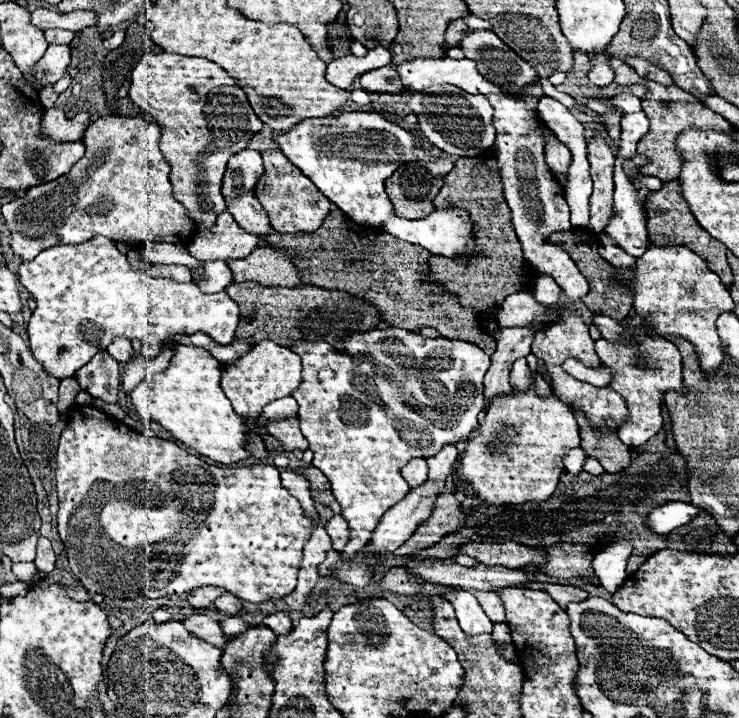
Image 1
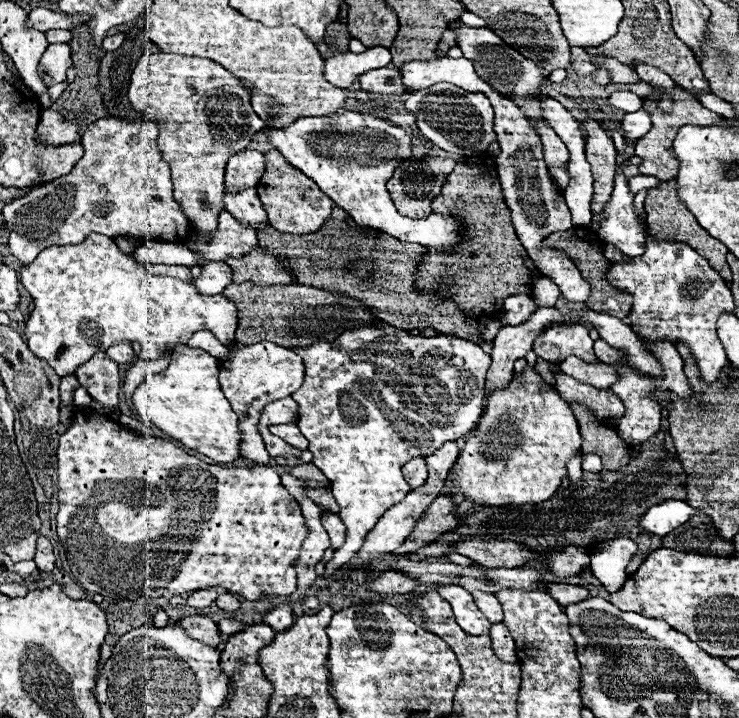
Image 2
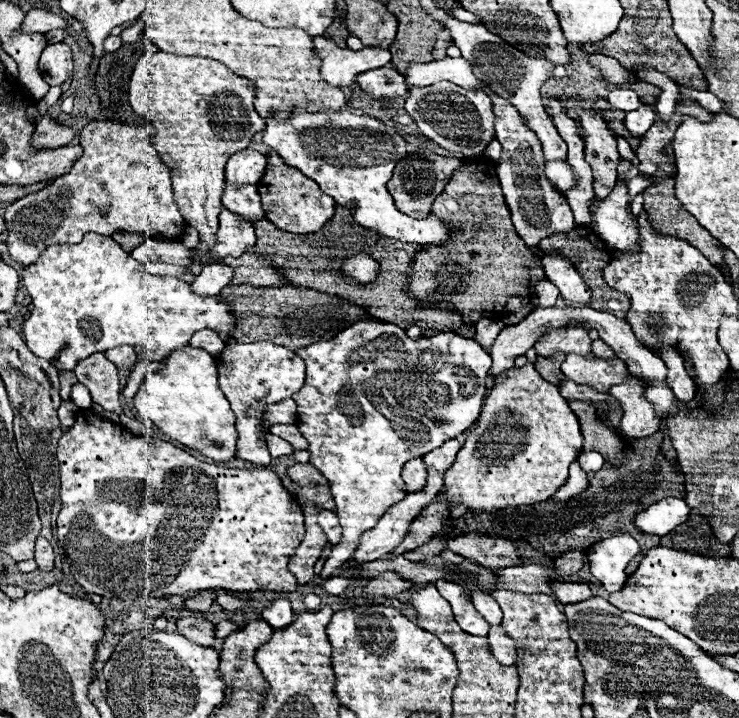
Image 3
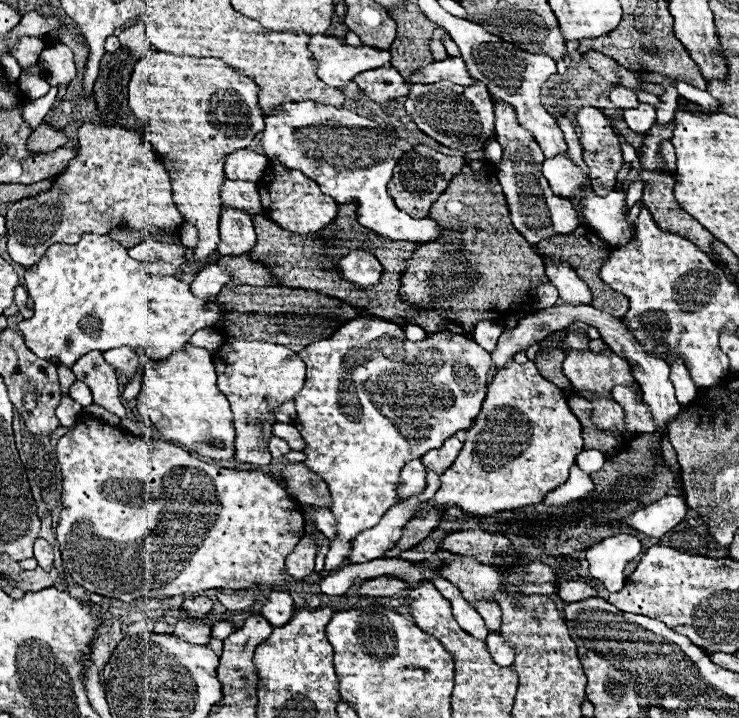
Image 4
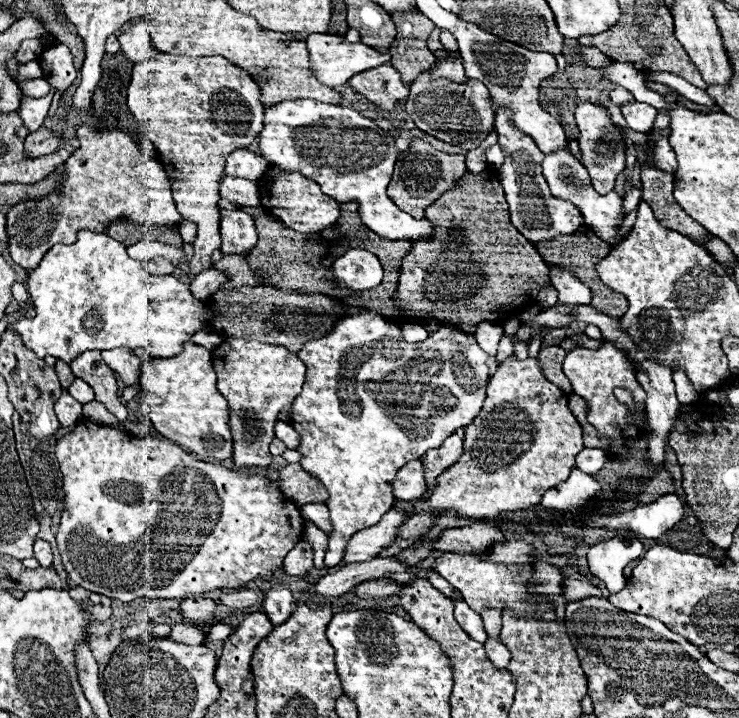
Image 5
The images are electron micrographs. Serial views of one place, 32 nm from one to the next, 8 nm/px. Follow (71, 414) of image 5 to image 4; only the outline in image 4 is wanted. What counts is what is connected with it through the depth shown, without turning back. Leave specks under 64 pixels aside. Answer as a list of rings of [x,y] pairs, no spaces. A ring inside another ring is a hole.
[[[64,396],[64,398],[60,400],[58,408],[56,408],[56,416],[58,416],[58,420],[60,420],[62,426],[72,426],[72,424],[76,424],[80,412],[82,412],[82,406],[76,404],[70,396]]]

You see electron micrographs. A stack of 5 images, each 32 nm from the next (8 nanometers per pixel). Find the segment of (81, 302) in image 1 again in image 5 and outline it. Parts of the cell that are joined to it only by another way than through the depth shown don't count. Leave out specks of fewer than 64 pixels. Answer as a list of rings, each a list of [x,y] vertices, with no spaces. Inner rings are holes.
[[[82,230],[78,242],[70,246],[52,246],[38,268],[28,272],[26,288],[34,300],[34,318],[20,317],[14,322],[14,330],[22,336],[28,350],[36,356],[54,356],[66,364],[78,358],[86,350],[112,350],[112,348],[146,348],[152,358],[170,358],[182,352],[184,342],[204,326],[208,326],[216,312],[206,300],[196,300],[188,284],[174,276],[152,276],[146,268],[126,254],[126,246],[106,234]]]

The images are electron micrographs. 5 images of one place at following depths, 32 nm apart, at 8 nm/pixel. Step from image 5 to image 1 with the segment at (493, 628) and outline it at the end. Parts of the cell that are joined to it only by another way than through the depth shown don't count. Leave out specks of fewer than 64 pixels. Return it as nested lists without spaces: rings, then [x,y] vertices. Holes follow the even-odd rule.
[[[476,590],[476,592],[472,592],[472,594],[478,598],[480,606],[484,608],[486,616],[488,616],[492,622],[506,622],[504,604],[502,604],[502,598],[500,598],[498,592],[480,592],[480,590]]]

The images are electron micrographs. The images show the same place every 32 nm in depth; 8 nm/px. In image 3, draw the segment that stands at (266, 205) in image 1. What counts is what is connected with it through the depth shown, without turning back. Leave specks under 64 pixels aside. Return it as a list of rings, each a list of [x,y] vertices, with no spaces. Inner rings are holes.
[[[268,152],[266,160],[268,160],[266,172],[258,182],[258,192],[262,198],[262,208],[266,210],[266,218],[278,230],[284,230],[284,232],[292,232],[292,234],[318,232],[322,224],[332,218],[336,202],[324,192],[320,192],[314,180],[308,180],[300,170],[284,164],[284,160],[276,152]]]

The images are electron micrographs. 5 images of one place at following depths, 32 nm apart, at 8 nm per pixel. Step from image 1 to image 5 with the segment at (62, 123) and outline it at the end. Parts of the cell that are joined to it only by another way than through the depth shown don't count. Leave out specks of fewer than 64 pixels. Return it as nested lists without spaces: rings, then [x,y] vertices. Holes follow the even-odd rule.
[[[40,126],[36,132],[32,132],[24,144],[24,152],[26,156],[46,156],[52,154],[54,150],[58,150],[58,146],[62,144],[62,136],[58,136],[56,132],[48,130],[46,126]]]

